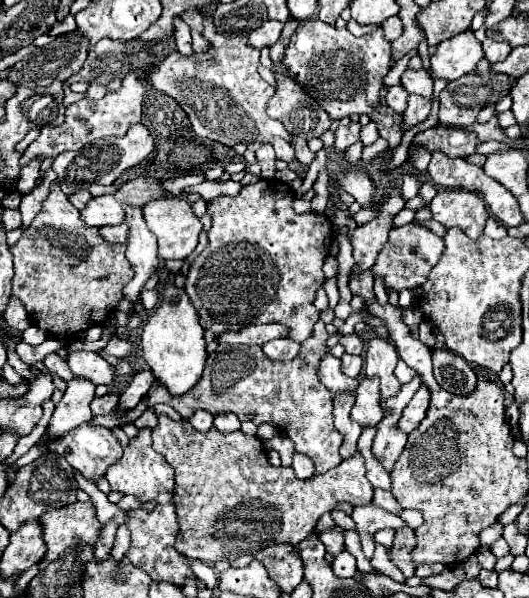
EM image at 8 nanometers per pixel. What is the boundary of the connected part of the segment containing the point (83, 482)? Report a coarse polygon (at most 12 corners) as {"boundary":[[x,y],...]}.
{"boundary":[[79,473],[81,487],[97,509],[101,523],[125,523],[127,513],[109,503],[107,495],[95,483],[87,483]]}

